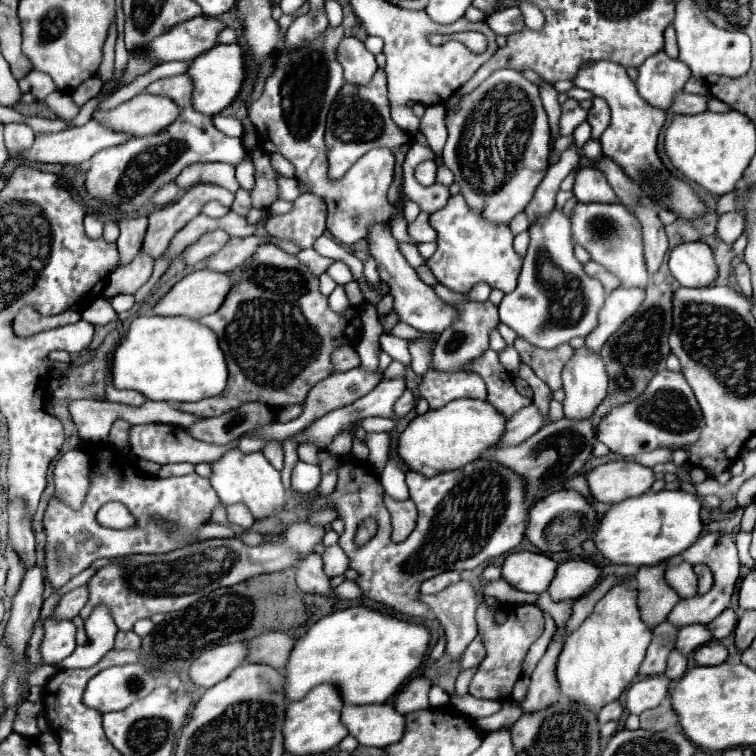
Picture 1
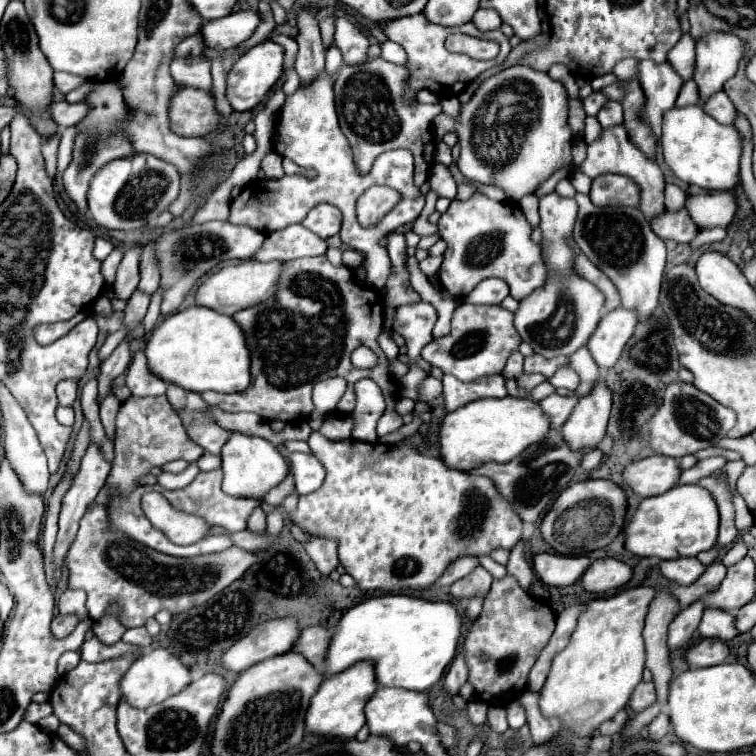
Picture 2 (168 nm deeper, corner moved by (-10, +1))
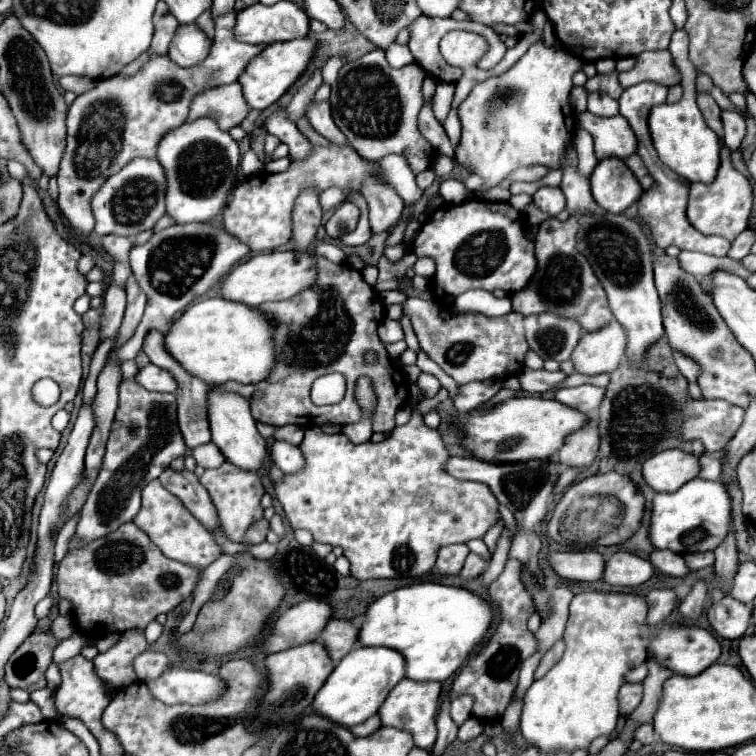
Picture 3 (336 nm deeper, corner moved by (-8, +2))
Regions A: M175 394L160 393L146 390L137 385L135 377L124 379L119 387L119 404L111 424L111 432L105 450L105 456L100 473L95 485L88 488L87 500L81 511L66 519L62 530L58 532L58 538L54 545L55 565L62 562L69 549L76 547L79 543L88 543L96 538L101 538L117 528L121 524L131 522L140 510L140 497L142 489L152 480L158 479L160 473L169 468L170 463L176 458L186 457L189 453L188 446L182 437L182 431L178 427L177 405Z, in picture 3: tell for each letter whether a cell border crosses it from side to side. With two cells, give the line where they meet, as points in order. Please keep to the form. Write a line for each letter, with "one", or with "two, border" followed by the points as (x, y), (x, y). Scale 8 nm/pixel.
A: two, border (81, 511), (75, 531), (68, 543), (69, 548)

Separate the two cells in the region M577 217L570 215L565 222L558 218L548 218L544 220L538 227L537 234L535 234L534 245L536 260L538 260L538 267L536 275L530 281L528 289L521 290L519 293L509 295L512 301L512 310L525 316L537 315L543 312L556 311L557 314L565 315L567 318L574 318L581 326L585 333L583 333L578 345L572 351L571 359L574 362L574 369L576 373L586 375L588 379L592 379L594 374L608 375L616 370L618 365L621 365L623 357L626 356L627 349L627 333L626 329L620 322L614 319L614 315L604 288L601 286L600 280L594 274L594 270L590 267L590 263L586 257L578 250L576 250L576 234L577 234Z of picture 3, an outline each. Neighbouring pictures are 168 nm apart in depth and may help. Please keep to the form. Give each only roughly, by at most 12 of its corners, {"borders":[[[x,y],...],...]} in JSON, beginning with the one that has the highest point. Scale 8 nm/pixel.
{"borders":[[[577,217],[548,218],[528,289],[509,295],[525,316],[556,311],[585,332],[614,319],[576,250]],[[613,319],[583,333],[576,373],[608,375],[626,356],[627,333]]]}

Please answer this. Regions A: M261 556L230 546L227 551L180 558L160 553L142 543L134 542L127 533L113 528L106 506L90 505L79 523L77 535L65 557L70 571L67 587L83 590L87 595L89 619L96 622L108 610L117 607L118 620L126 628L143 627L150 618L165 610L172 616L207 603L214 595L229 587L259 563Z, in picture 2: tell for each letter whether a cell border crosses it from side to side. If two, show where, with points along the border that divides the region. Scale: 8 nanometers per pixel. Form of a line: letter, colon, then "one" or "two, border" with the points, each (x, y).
A: one

